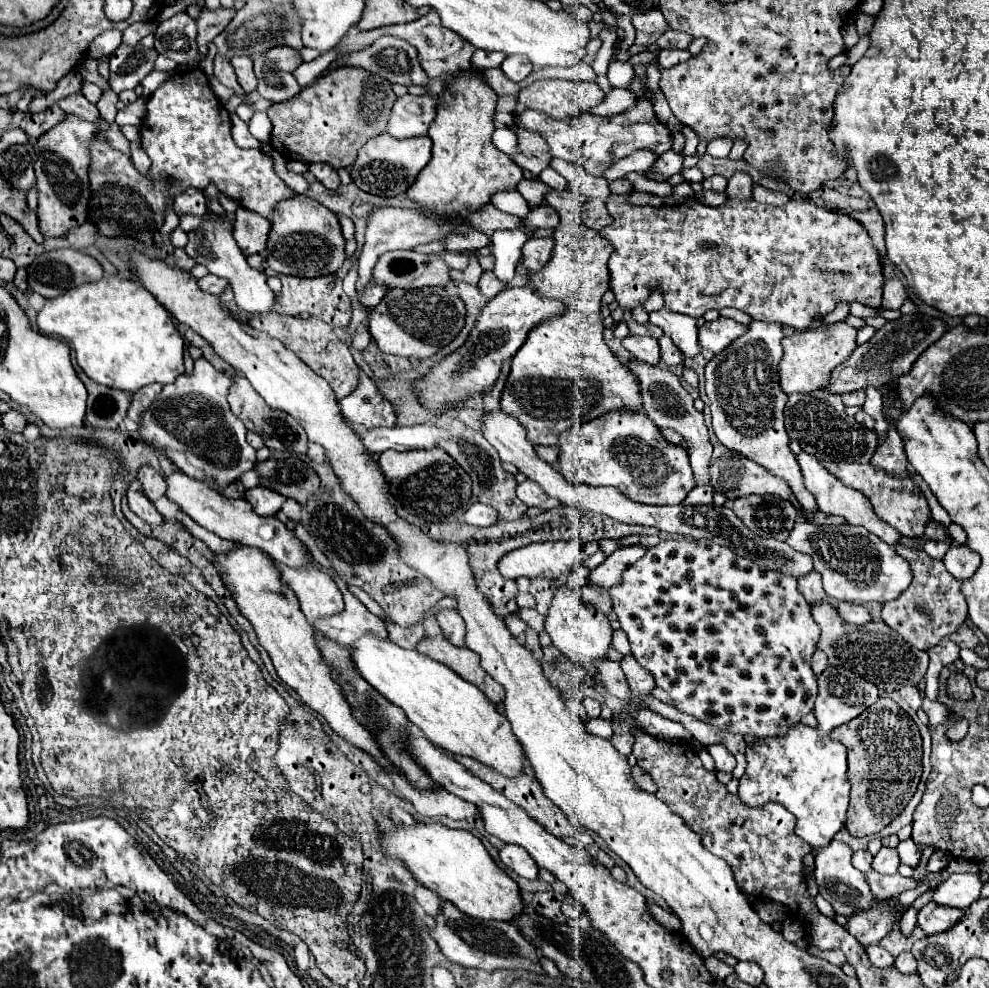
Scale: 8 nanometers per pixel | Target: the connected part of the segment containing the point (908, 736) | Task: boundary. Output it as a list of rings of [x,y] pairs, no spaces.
[[[879,698],[871,710],[831,732],[831,738],[849,750],[851,804],[845,828],[851,836],[871,836],[895,820],[913,798],[923,772],[921,734],[913,718],[891,698]]]

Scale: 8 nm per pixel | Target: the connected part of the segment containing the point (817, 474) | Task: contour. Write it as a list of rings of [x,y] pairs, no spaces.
[[[799,452],[799,454],[797,454],[797,462],[799,462],[801,474],[803,474],[803,484],[805,484],[805,488],[815,496],[815,500],[817,500],[821,512],[843,516],[849,524],[867,528],[869,532],[877,534],[883,542],[887,542],[887,544],[897,544],[897,540],[901,538],[901,534],[899,534],[893,526],[883,524],[883,522],[875,516],[875,512],[873,512],[873,508],[871,508],[871,502],[869,502],[861,492],[857,492],[857,490],[853,490],[853,488],[841,484],[837,478],[833,478],[833,474],[829,474],[829,472],[819,464],[819,460],[817,460],[815,456],[811,456],[811,454],[807,454],[807,452]]]

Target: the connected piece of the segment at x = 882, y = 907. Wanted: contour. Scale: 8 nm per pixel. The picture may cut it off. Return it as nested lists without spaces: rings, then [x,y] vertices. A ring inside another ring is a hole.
[[[875,898],[875,906],[871,906],[871,910],[861,910],[849,918],[847,930],[863,946],[877,944],[879,940],[889,936],[907,908],[909,906],[903,906],[897,898],[891,898],[891,902],[879,902],[879,898]]]

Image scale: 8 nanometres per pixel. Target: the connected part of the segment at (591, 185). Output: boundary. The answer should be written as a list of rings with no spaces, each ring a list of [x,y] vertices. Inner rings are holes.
[[[555,158],[551,162],[551,168],[557,170],[563,178],[567,178],[569,188],[573,192],[579,192],[587,198],[607,198],[609,192],[609,184],[605,178],[595,178],[591,174],[587,174],[583,168],[579,168],[577,164],[569,164],[565,160]]]

